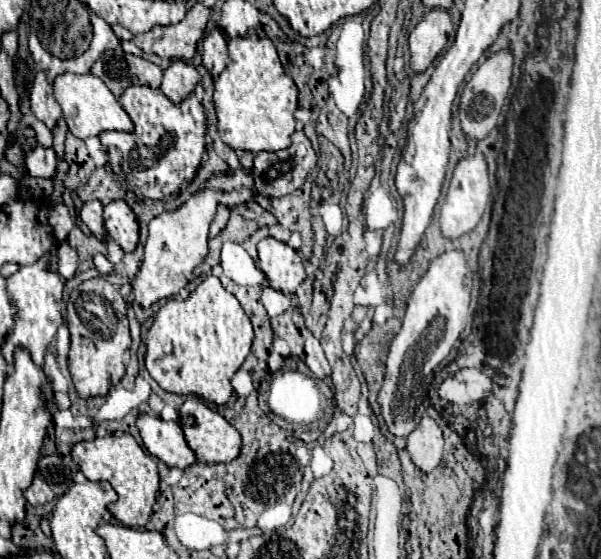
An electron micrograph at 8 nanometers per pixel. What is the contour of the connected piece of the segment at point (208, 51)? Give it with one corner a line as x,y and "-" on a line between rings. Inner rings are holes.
212,27
210,33
206,35
204,49
202,49
202,61
214,79
230,63
230,57
226,51
226,37
220,31
220,27

